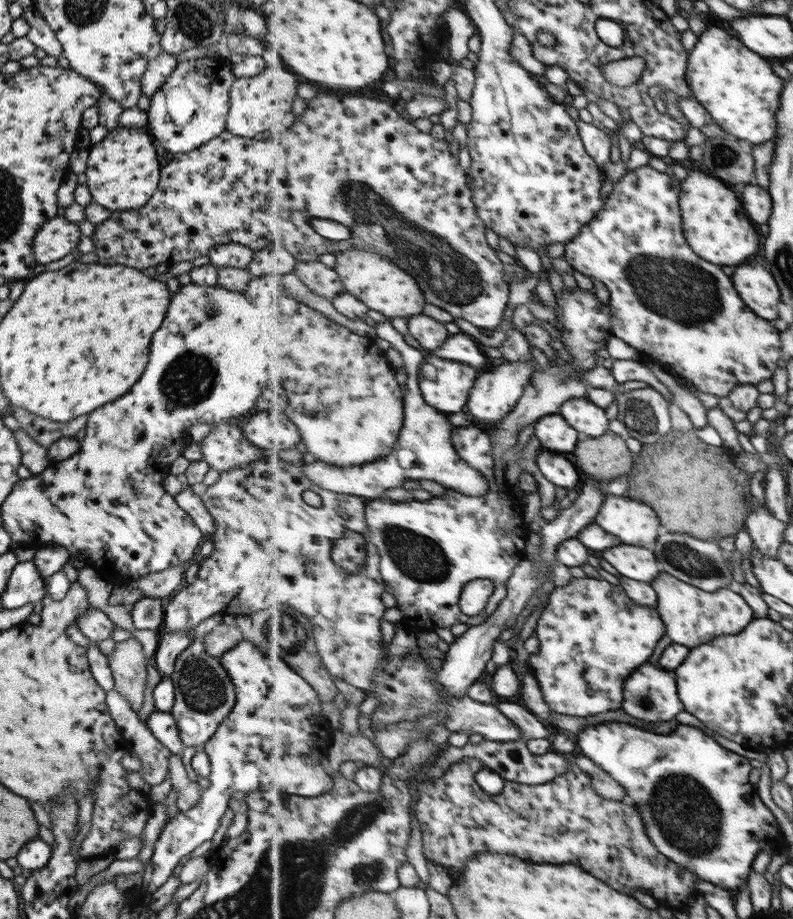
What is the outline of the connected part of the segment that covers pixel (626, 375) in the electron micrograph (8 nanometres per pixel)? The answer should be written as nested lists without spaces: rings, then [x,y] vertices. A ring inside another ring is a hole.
[[[613,360],[611,372],[619,383],[629,382],[629,380],[641,380],[649,386],[656,388],[665,396],[669,403],[673,403],[674,394],[670,388],[648,367],[644,360]]]

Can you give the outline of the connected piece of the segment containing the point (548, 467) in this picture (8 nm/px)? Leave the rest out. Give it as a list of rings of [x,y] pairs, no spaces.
[[[541,450],[535,460],[540,472],[549,480],[553,485],[561,486],[565,489],[579,489],[581,483],[581,471],[579,468],[573,466],[573,462],[563,458],[563,454],[555,456]]]

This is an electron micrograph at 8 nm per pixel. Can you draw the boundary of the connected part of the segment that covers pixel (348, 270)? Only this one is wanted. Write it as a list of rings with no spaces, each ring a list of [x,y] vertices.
[[[350,248],[338,253],[334,269],[343,279],[347,293],[363,300],[369,308],[383,312],[384,316],[391,316],[391,318],[415,316],[415,314],[421,314],[423,308],[427,306],[425,294],[419,288],[417,280],[409,272],[399,268],[387,256],[367,252],[367,250],[351,250]]]

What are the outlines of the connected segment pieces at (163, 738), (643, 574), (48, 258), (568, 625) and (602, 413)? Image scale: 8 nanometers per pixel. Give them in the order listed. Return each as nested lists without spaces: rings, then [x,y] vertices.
[[[153,709],[143,723],[152,732],[153,737],[169,750],[170,755],[180,755],[184,748],[170,713]]]
[[[625,544],[605,550],[603,558],[607,558],[623,576],[629,576],[633,580],[653,582],[661,574],[657,556],[647,548]]]
[[[61,215],[46,220],[32,240],[33,262],[46,265],[75,252],[79,236],[77,225]]]
[[[592,577],[575,578],[550,593],[535,628],[539,640],[538,653],[530,658],[531,673],[542,686],[542,691],[551,710],[567,716],[587,718],[609,710],[623,709],[625,678],[629,678],[641,664],[653,654],[657,644],[665,636],[665,624],[655,608],[635,604],[623,590],[607,580]]]
[[[573,398],[563,404],[561,414],[567,416],[567,422],[578,429],[582,437],[598,437],[609,432],[610,418],[606,410],[599,408],[587,398]]]

